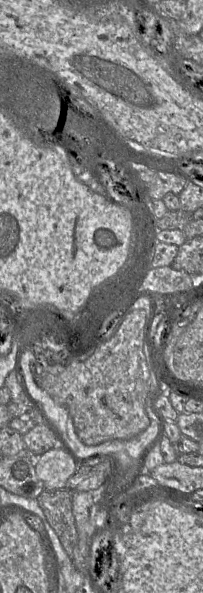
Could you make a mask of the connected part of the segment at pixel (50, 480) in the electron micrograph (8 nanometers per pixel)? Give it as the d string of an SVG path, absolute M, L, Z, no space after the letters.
M55 447L35 459L35 471L46 489L65 489L78 465L64 447Z

